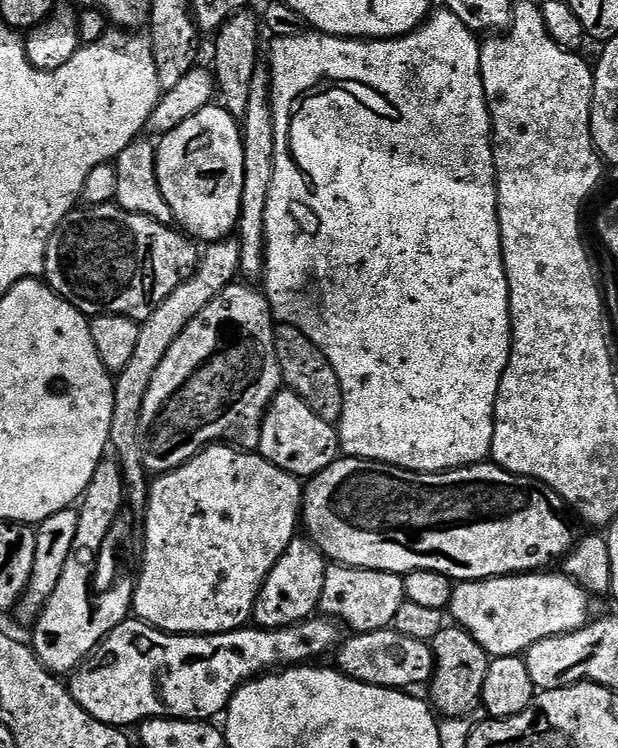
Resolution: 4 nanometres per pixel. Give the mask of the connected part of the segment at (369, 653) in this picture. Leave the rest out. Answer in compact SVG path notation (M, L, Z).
M393 627L377 632L357 632L349 637L339 649L338 668L352 680L397 690L416 690L419 684L427 685L431 681L432 671L436 668L431 643L418 642L418 638L406 638L406 634L398 634Z

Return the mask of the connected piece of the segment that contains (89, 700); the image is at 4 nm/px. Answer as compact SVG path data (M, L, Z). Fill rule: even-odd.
M313 614L307 620L299 620L297 624L291 624L289 628L257 628L255 626L245 626L238 628L234 632L218 632L214 636L194 636L191 634L173 634L171 632L163 632L157 628L152 628L143 620L129 618L122 621L108 637L95 648L91 656L71 673L70 676L70 691L72 697L78 702L78 706L82 706L82 710L86 710L86 714L90 714L98 722L109 724L112 728L121 730L127 729L127 724L139 726L144 720L154 719L156 717L172 717L174 719L184 720L203 720L211 721L216 716L219 717L221 713L227 709L229 702L232 701L232 696L249 680L255 680L265 674L271 673L273 670L283 670L293 666L304 666L309 662L316 662L319 656L324 656L328 651L339 649L342 644L342 628L337 621L333 620L331 616L323 614Z

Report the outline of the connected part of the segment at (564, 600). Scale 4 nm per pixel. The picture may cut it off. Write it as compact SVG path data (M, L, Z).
M556 570L461 580L453 587L447 615L455 627L466 630L482 646L489 658L518 656L540 640L582 630L593 619L593 597L571 576L552 571Z

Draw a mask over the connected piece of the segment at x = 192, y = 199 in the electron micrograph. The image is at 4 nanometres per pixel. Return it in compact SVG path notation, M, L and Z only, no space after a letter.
M209 106L198 110L194 118L186 118L182 126L159 137L156 144L158 186L162 190L162 198L166 198L167 204L170 205L173 221L193 241L226 240L237 231L240 223L242 178L244 177L243 141L242 128L237 117L231 116L225 108L219 106Z

